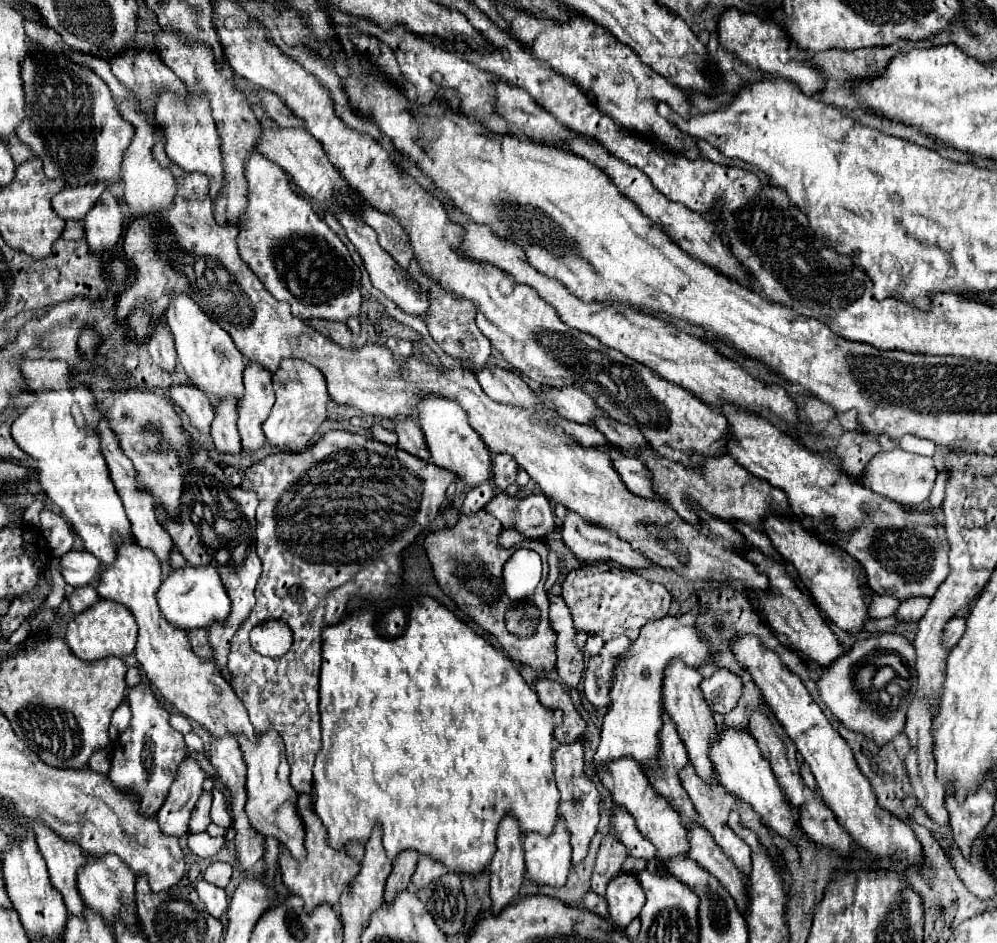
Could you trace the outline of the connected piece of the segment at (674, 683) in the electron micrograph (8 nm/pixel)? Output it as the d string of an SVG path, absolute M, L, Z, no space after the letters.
M680 661L670 663L670 667L666 667L666 671L664 671L664 711L674 721L678 737L682 739L682 743L688 751L694 771L702 777L702 781L714 785L714 783L718 783L718 779L716 779L718 771L710 759L710 747L712 747L712 743L718 741L718 729L716 729L712 713L702 697L700 681L702 681L702 675L698 669L686 667Z

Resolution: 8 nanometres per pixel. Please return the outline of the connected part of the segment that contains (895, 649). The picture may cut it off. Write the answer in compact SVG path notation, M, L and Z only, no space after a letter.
M878 633L867 639L856 642L841 657L838 657L832 667L824 667L824 671L820 673L816 687L818 693L822 697L822 701L828 705L828 709L838 717L838 721L850 729L856 731L868 739L872 739L878 745L886 745L890 743L902 729L904 729L904 721L906 721L906 705L898 705L900 709L896 709L894 713L874 713L870 709L868 703L862 703L862 697L854 691L854 666L862 662L862 660L876 651L892 652L906 660L910 671L914 671L914 661L916 661L916 653L914 647L910 645L910 641L905 637L893 633Z

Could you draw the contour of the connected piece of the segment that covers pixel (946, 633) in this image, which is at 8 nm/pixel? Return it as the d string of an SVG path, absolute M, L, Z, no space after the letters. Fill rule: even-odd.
M964 617L962 619L950 619L948 621L948 625L942 631L942 645L946 649L950 649L950 647L954 647L958 643L958 639L964 633L964 625L966 625L966 619Z

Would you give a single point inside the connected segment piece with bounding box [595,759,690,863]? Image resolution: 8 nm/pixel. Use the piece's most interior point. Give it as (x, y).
(655, 819)

